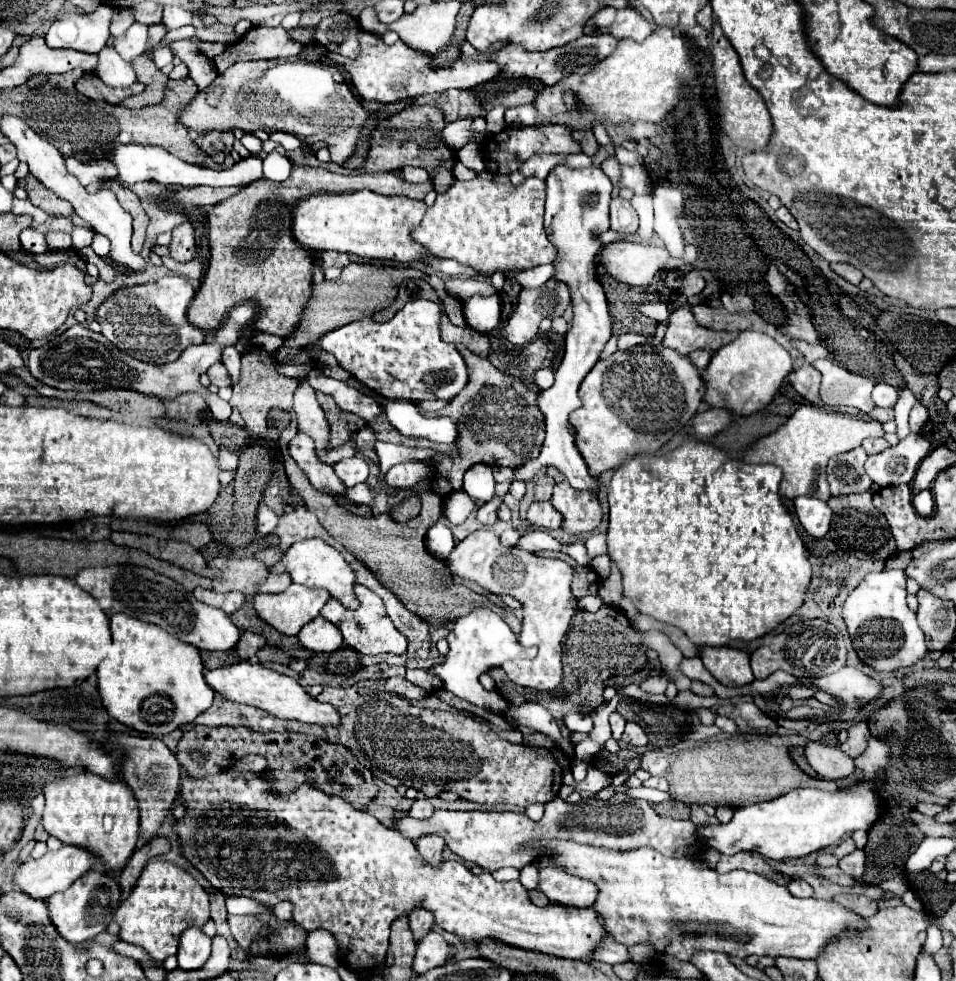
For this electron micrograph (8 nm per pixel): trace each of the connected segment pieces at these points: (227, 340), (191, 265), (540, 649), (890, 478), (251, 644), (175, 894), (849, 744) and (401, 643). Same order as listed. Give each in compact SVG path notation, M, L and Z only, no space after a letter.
M245 302L241 306L235 306L225 324L217 330L213 342L201 344L201 346L189 346L181 352L181 356L175 362L169 364L147 364L141 360L131 358L123 350L119 350L115 344L111 344L103 334L91 332L89 328L77 324L65 330L63 334L49 340L45 346L31 350L29 354L29 372L39 382L59 388L59 390L71 390L71 392L97 392L107 390L117 382L117 388L127 388L151 398L159 400L175 400L183 392L198 392L206 400L208 408L215 420L229 420L231 406L229 402L222 400L216 393L207 392L199 384L199 376L207 372L209 366L221 362L221 352L225 346L233 346L235 340L239 340L241 332L253 322L257 316L257 306L253 302Z
M155 244L151 250L153 250L155 254L159 254L161 260L163 260L163 266L167 266L169 270L173 270L175 274L183 274L183 276L195 278L195 280L201 278L201 264L199 264L197 260L189 260L187 264L179 264L179 262L173 262L173 260L171 260L169 250L167 250L165 246L157 246L157 244Z
M489 530L471 532L461 540L449 554L447 564L453 574L473 580L493 594L509 594L523 604L523 630L519 640L525 648L537 648L537 656L507 660L501 668L507 672L509 680L545 692L559 690L563 684L561 640L577 612L577 600L571 594L573 568L557 558L541 558L519 548L505 548Z
M909 434L897 446L869 456L865 462L865 472L873 484L881 488L891 484L907 484L913 480L919 464L929 452L931 444L925 438L919 434Z
M243 632L241 638L239 638L239 642L237 642L237 646L235 646L235 650L237 650L237 654L239 654L241 660L249 660L249 658L255 656L257 650L261 650L263 646L265 646L263 636L253 634L253 632Z
M151 860L131 890L131 896L121 902L115 912L115 922L119 924L121 940L143 948L153 960L163 962L167 956L177 954L179 936L183 930L197 926L201 928L209 920L209 896L193 880L191 874L183 872L179 866L165 860Z
M859 722L853 728L849 728L849 740L841 744L841 750L851 756L857 758L867 750L867 740L869 740L869 728L867 722Z
M359 584L353 588L353 592L355 592L355 598L359 600L357 610L347 610L335 598L331 598L321 610L321 616L329 620L333 626L337 626L339 632L343 634L343 642L349 648L357 650L359 654L383 654L383 652L403 654L407 650L407 638L391 624L391 618L387 616L379 596L375 596L369 588L363 588Z

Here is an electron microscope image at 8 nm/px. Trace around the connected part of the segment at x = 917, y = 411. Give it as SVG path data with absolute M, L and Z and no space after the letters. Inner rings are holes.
M917 403L910 413L909 424L911 431L918 433L928 419L929 415L925 406Z

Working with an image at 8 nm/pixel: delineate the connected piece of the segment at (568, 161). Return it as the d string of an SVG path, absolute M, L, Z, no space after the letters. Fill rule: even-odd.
M571 154L561 164L567 168L587 168L587 166L591 166L591 158L583 156L583 154Z

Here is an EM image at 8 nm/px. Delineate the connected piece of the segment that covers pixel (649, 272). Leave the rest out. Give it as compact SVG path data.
M625 240L611 242L599 252L599 262L605 266L607 274L631 286L649 286L667 258L667 250Z

